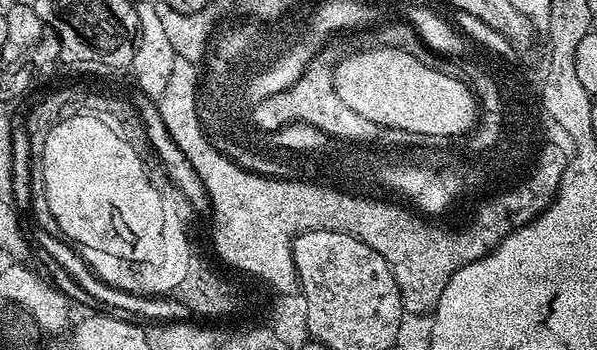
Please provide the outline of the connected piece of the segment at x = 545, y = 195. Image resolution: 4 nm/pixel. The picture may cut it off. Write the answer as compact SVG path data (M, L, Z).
M192 121L189 128L184 129L176 137L175 142L181 152L191 154L190 164L195 162L193 168L201 178L208 190L211 201L211 216L216 220L218 227L214 232L218 235L219 250L225 258L231 259L237 266L247 267L257 274L268 277L269 284L278 286L278 291L292 291L292 286L298 283L299 274L295 271L295 261L291 255L291 244L306 230L336 230L360 238L369 248L373 248L387 261L389 268L399 262L399 272L407 272L407 290L409 290L409 308L406 313L411 316L416 314L430 315L435 305L441 300L441 292L445 292L445 284L465 264L485 256L492 248L499 245L500 240L509 236L517 228L528 226L532 220L539 217L541 211L559 193L559 184L563 171L563 153L558 149L548 149L539 160L539 171L531 178L531 186L520 181L510 195L495 197L495 202L477 208L470 215L471 223L460 230L446 230L443 226L434 226L434 221L412 212L406 205L394 206L394 201L380 201L378 198L364 196L359 192L336 190L334 185L318 186L315 182L294 182L291 178L268 176L266 174L251 173L231 162L211 143L204 134L203 126L198 121Z

